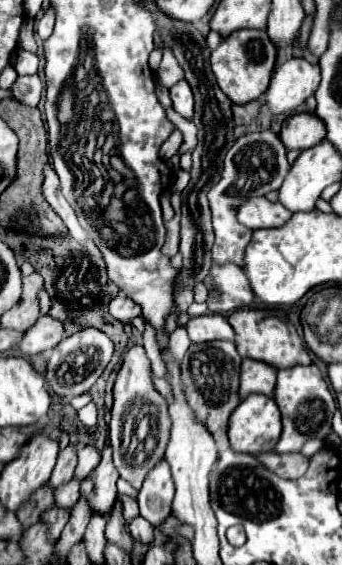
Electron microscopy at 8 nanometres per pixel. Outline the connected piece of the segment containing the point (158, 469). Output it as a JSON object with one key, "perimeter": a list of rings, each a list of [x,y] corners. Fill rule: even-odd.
{"perimeter":[[[166,461],[158,463],[146,477],[140,493],[140,515],[158,527],[172,513],[172,497],[174,497],[174,481],[170,477],[170,467]]]}

